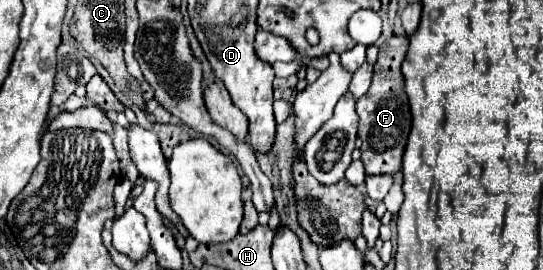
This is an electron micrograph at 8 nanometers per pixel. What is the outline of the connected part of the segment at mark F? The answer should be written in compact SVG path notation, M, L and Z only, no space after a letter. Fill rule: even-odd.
M391 36L379 46L371 88L363 98L357 100L357 114L361 118L359 138L363 140L361 162L365 164L365 174L395 174L401 170L407 136L411 132L411 108L409 98L405 96L405 78L401 72L401 62L407 54L407 48L407 36Z

